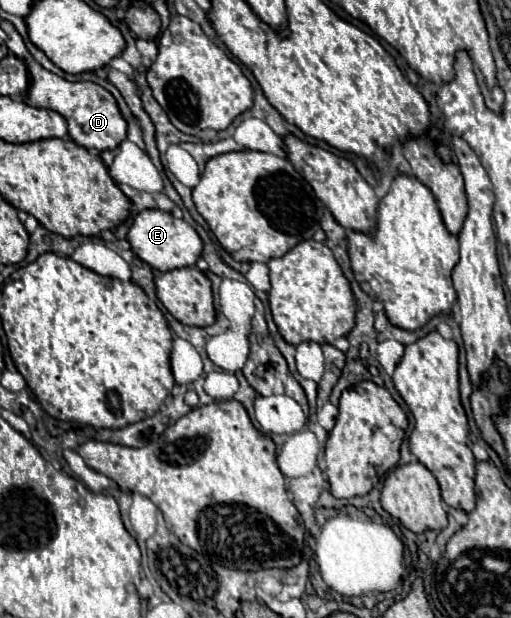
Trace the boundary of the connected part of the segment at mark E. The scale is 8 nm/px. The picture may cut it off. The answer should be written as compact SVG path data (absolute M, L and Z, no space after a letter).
M143 210L135 220L127 234L131 250L145 260L151 268L159 272L169 272L185 266L195 266L203 252L203 240L199 238L197 230L187 224L185 220L173 218L169 212L163 210Z

